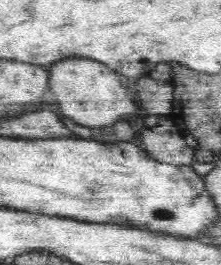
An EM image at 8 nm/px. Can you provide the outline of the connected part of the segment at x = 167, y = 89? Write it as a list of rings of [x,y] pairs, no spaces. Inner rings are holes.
[[[149,77],[136,81],[136,93],[139,97],[139,107],[144,109],[142,115],[166,114],[172,107],[173,85],[160,82]],[[148,111],[148,113],[146,113]]]

